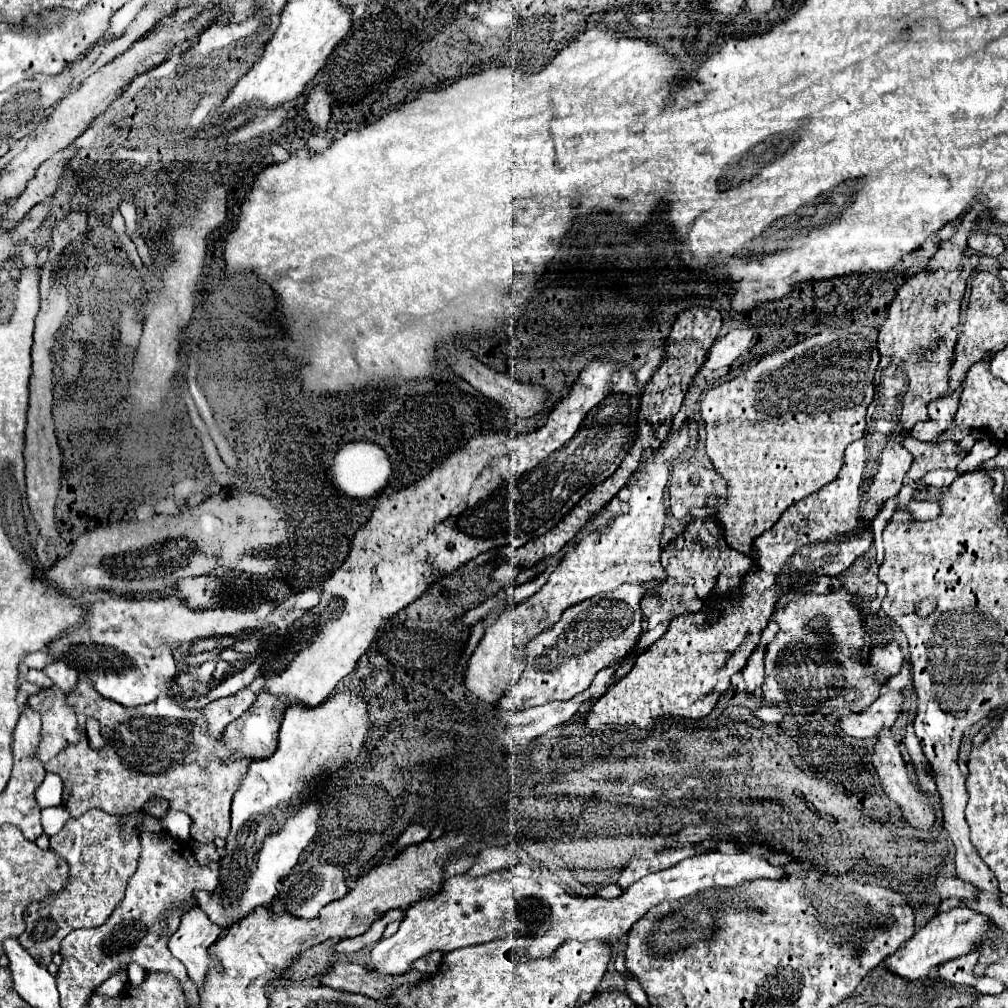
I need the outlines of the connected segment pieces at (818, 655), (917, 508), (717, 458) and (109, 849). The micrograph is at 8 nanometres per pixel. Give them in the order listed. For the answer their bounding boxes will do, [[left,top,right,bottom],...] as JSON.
[[763,588,881,714],[909,500,941,522],[701,362,873,556],[19,810,145,966]]

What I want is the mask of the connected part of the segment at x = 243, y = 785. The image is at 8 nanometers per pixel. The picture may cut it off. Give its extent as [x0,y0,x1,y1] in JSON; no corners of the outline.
[195,690,369,926]

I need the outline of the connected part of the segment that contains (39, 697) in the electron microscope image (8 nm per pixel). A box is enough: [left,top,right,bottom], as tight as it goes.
[28,686,79,762]

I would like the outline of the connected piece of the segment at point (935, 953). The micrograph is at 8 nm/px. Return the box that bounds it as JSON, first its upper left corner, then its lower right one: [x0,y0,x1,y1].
[885,906,1001,980]

